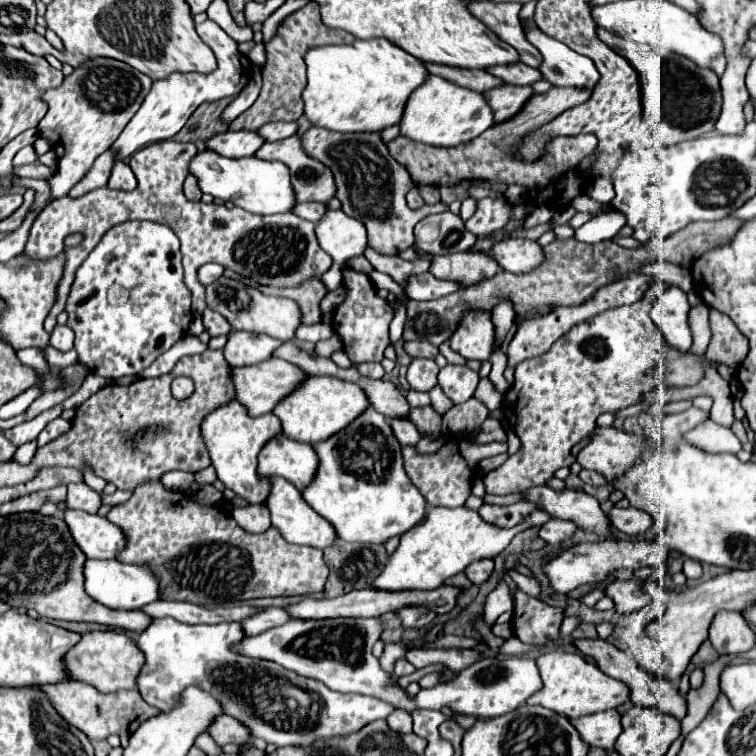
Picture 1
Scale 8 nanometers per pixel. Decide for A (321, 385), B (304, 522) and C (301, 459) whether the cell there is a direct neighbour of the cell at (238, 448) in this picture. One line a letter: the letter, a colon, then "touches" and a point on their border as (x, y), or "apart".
A: touches (278, 419)
B: touches (269, 490)
C: touches (267, 441)

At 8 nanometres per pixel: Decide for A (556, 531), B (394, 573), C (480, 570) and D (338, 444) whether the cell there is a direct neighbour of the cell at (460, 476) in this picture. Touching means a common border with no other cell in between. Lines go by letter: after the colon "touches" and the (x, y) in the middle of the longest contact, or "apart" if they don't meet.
A: apart
B: touches (446, 506)
C: apart
D: touches (412, 481)

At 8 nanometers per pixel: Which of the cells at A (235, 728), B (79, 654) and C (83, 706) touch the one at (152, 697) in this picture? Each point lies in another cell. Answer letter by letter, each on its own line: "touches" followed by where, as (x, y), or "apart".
A: touches (240, 720)
B: touches (142, 664)
C: touches (146, 701)

